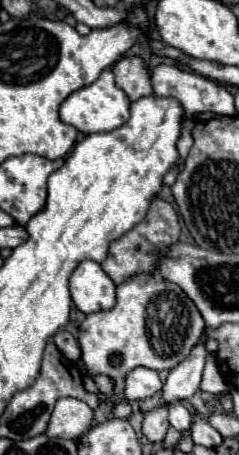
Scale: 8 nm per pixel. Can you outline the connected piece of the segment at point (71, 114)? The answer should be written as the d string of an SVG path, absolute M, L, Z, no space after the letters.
M104 70L100 78L84 86L76 92L72 92L62 104L60 104L60 120L74 126L78 132L84 134L96 134L96 132L112 132L126 124L130 118L130 100L128 96L114 84L114 74L112 70Z

